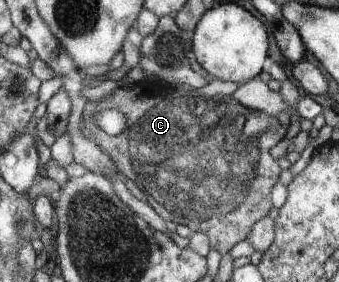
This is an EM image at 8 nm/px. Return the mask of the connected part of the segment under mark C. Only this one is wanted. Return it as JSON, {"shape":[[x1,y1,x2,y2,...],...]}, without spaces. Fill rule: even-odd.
{"shape":[[142,81,134,85,118,87,114,94,106,96,104,100,99,103,89,103,83,110,83,117,81,122,82,134,88,138,89,141,98,145,101,150,106,153,115,164,116,172,124,179,129,178,140,188,142,192,148,194,148,203,152,208,168,222,176,223,176,232,181,237,190,238,192,232,204,233,209,238,209,243,212,250,218,250,222,255,229,252,229,250,238,242,246,240,250,236,253,228,259,220,265,219,268,212,274,212,274,188,278,188,280,182,280,172,282,172,282,160,278,156,286,155,287,147,290,140,286,139,288,127,282,124,282,120,278,120,277,115,270,115,268,113,256,112,250,110,245,105,241,105,232,95,215,95,214,98,204,98,204,96,192,96,192,94,180,94,180,90,176,94,164,94,158,98,156,88,150,86,150,82],[102,109,116,109,119,110,126,118,126,130,119,135,110,136,106,134,96,123,95,114]]}

